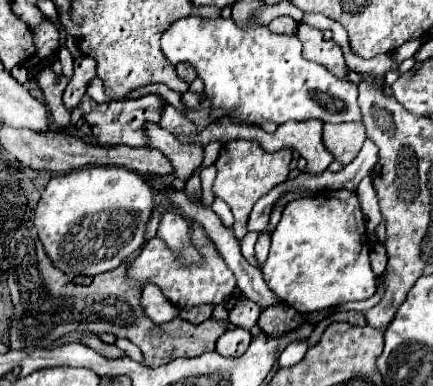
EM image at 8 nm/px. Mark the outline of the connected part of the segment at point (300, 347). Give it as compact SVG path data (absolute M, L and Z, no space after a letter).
M295 341L287 345L287 349L279 357L279 367L293 367L305 357L305 351L307 351L307 341Z

